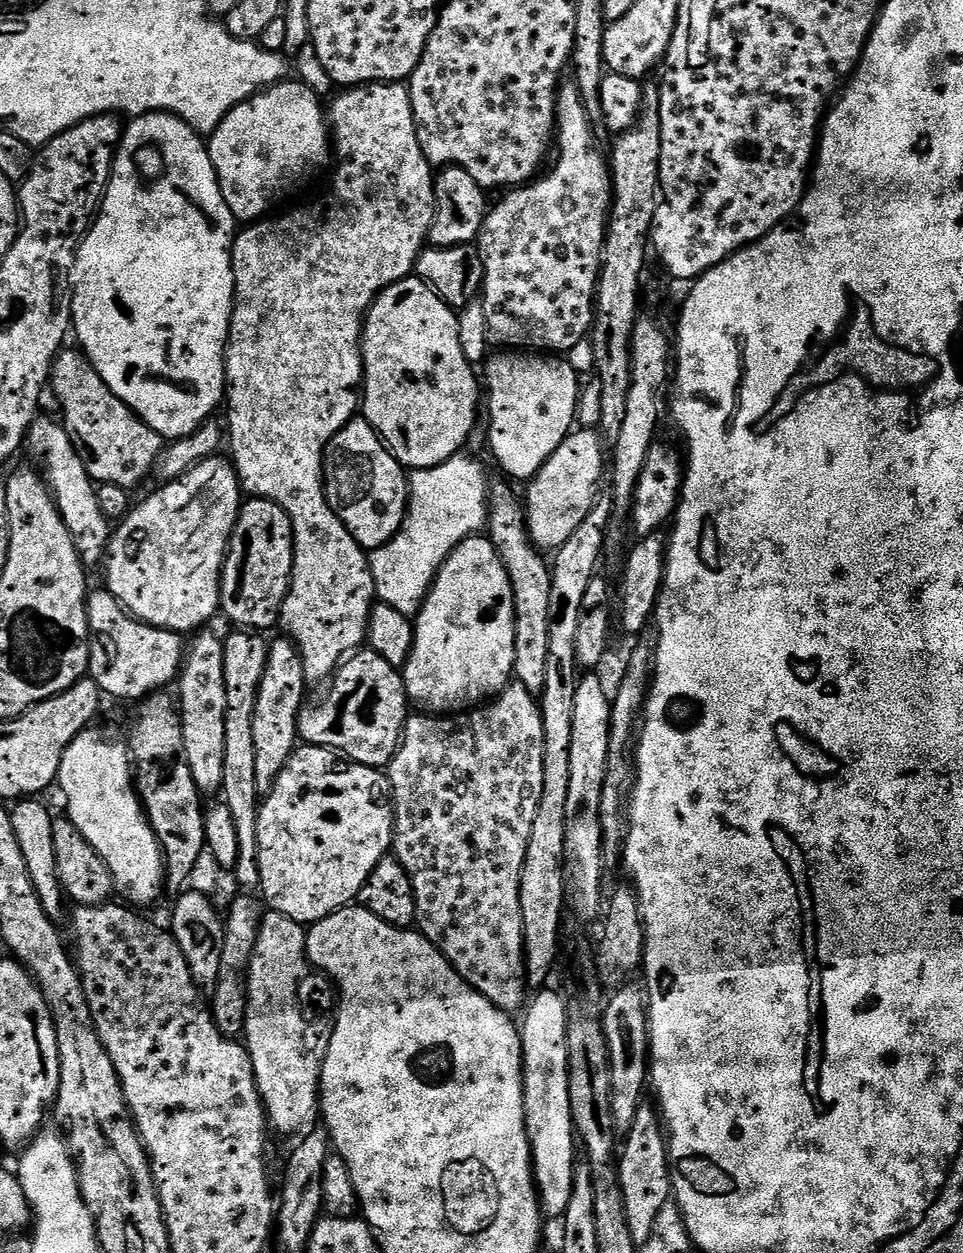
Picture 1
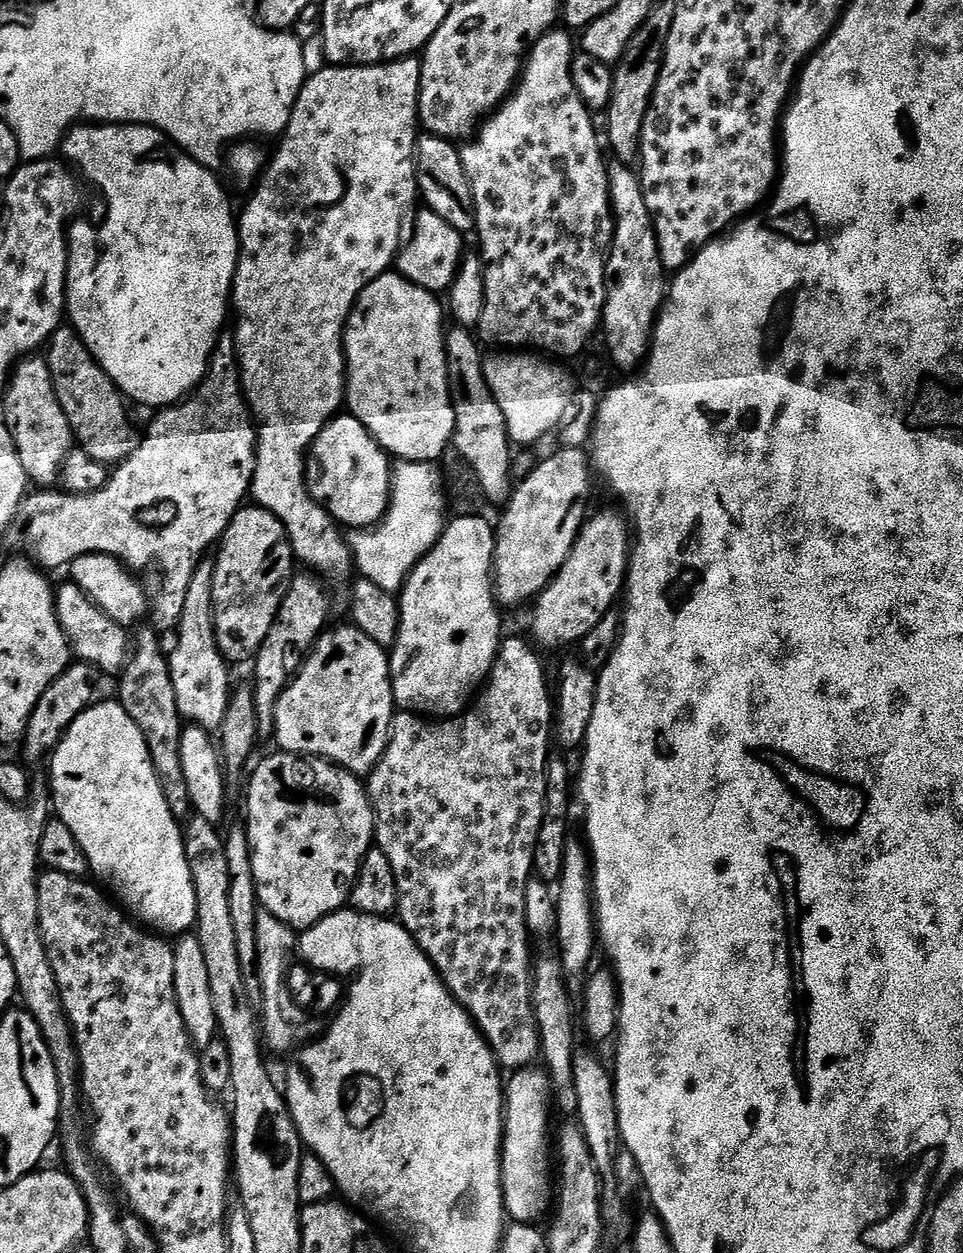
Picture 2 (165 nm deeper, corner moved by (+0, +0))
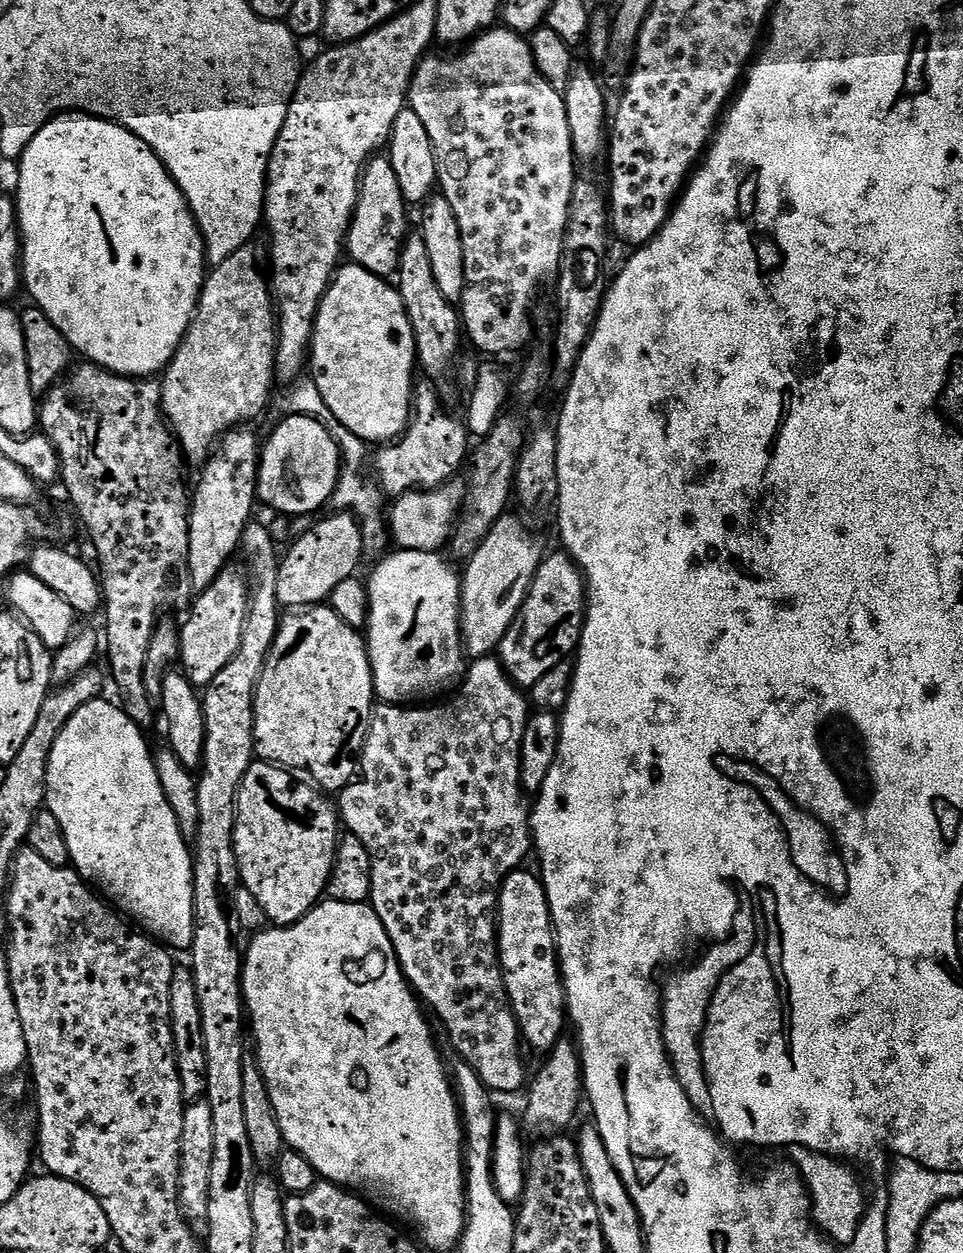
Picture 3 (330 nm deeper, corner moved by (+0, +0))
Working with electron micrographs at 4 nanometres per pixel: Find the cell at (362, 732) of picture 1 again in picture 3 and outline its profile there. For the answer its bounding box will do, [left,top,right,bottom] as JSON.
[255,606,377,793]

